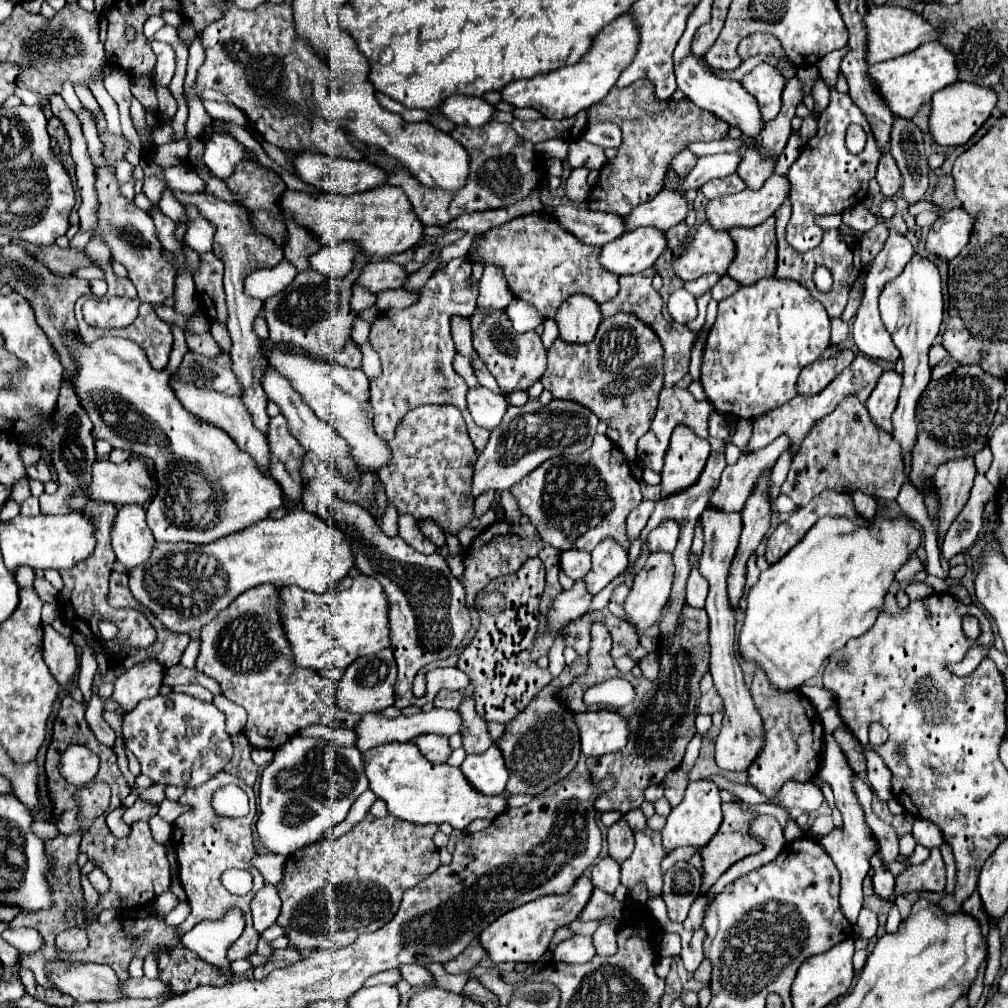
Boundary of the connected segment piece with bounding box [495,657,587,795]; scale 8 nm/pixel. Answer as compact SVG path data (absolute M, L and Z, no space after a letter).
M577 657L573 665L567 665L559 677L555 677L529 705L523 713L519 713L507 727L505 733L495 741L505 757L505 767L509 771L507 793L525 793L539 795L545 789L553 787L561 779L565 779L573 767L577 765L581 743L579 729L573 723L573 713L567 711L553 693L571 683L573 677L583 675L587 669L587 657Z

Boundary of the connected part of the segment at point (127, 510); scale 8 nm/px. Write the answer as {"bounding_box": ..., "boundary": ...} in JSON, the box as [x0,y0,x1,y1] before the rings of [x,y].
{"bounding_box":[111,505,155,571],"boundary":[[[141,505],[119,507],[111,531],[111,545],[117,555],[117,561],[127,565],[129,571],[149,559],[155,539],[145,523],[145,509]]]}

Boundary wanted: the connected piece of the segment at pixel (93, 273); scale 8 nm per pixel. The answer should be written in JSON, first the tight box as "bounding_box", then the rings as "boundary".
{"bounding_box":[73,267,103,279],"boundary":[[[81,267],[73,275],[79,279],[103,279],[103,271],[97,267]]]}

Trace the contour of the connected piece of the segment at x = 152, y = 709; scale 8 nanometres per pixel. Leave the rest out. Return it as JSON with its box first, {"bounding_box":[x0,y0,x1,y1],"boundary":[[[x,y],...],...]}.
{"bounding_box":[123,693,233,787],"boundary":[[[183,693],[157,695],[153,699],[143,699],[131,713],[123,715],[123,735],[125,735],[127,747],[135,753],[135,757],[141,763],[141,773],[149,775],[155,783],[199,787],[201,783],[205,783],[207,779],[223,771],[223,767],[233,757],[231,737],[225,731],[225,715],[213,703],[203,703]]]}

